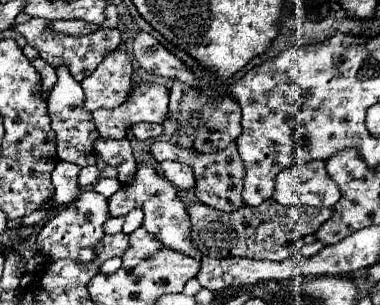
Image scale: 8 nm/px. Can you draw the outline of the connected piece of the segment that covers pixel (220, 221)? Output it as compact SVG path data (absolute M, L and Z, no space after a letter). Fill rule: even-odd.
M269 199L269 201L263 201L263 203L261 203L261 205L257 205L257 207L241 207L241 209L239 209L239 211L235 211L235 213L221 213L221 211L215 211L215 209L211 209L211 207L205 207L203 203L193 203L193 205L189 205L189 217L191 217L191 225L193 225L191 239L193 239L195 247L199 247L199 249L237 249L237 257L253 257L253 259L285 261L287 257L295 255L295 253L297 253L297 251L303 247L303 237L305 237L305 235L311 235L311 233L315 233L315 231L321 227L321 223L325 223L325 221L331 217L331 209L319 209L319 211L315 211L313 207L283 207L283 205L275 203L273 199Z

